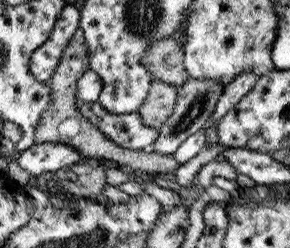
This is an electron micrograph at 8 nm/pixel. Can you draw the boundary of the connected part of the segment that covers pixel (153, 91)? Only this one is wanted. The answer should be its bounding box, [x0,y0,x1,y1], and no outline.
[138,78,177,130]

